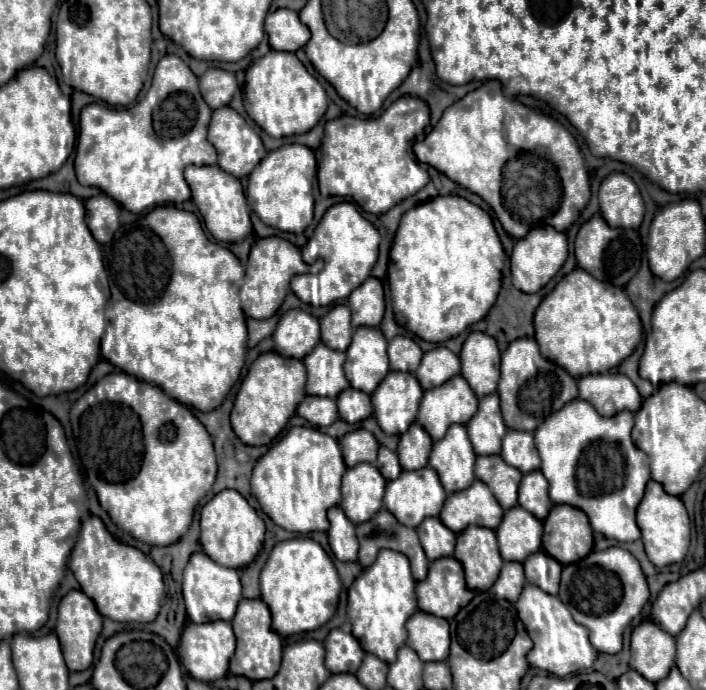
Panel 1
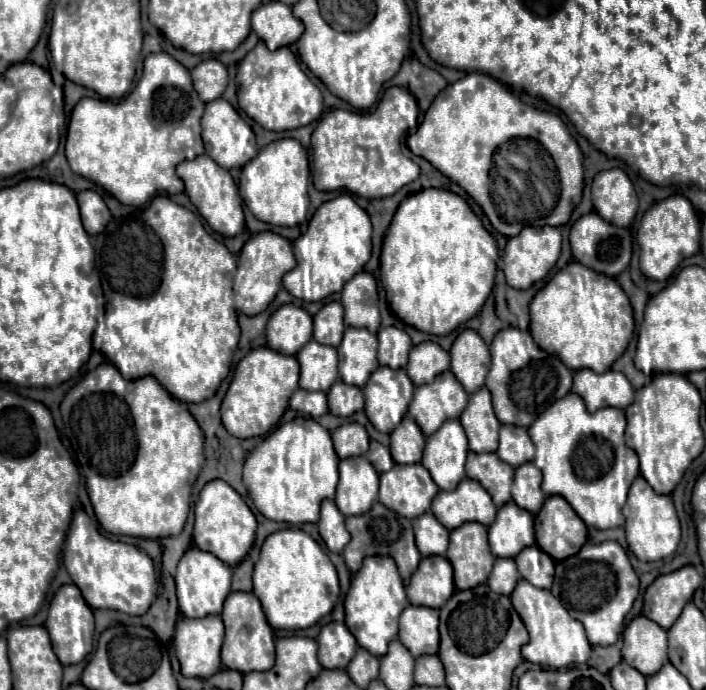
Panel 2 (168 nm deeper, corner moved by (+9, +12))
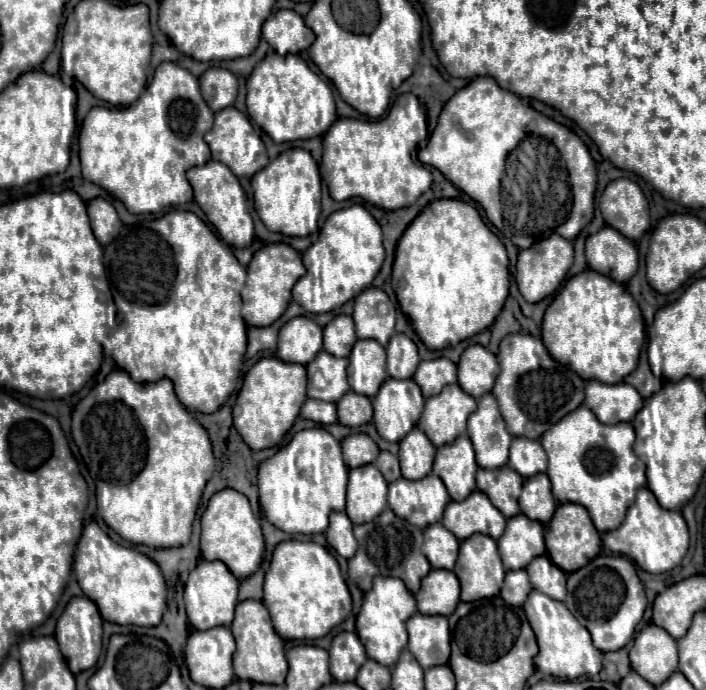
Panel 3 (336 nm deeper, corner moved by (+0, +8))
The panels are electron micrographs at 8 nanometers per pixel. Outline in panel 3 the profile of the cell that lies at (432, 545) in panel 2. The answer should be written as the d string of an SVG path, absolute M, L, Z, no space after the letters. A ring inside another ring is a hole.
M432 524L424 530L424 556L428 556L432 568L452 570L456 564L458 548L460 542L442 524Z

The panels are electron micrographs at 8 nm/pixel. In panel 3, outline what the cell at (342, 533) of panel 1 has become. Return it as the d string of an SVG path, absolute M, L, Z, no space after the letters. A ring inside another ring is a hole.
M332 512L330 514L330 526L326 530L328 544L344 558L352 558L356 554L356 538L352 534L352 522L344 512Z

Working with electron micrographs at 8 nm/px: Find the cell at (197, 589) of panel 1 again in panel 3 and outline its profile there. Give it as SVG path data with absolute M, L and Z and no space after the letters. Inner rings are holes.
M200 560L198 566L190 572L190 578L184 588L184 602L190 626L196 630L230 626L234 620L234 608L238 604L238 586L240 582L232 576L232 572L228 572L226 564Z

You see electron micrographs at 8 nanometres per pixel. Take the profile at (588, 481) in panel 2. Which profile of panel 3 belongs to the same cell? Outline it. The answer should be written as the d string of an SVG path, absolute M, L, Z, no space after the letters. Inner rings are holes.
M582 404L580 408L576 408L576 412L570 412L568 416L564 416L564 420L548 428L540 442L548 454L548 478L552 480L552 494L556 496L556 500L584 506L598 532L616 530L622 524L626 510L632 506L638 488L646 486L646 466L632 450L634 428L628 422L620 422L614 426L600 424L600 420L592 416L592 410Z

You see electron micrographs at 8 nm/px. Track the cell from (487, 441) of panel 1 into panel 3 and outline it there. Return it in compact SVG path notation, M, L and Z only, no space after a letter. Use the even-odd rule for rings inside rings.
M494 394L478 400L476 412L468 418L468 436L476 448L476 464L480 468L502 468L508 462L512 436L504 426Z

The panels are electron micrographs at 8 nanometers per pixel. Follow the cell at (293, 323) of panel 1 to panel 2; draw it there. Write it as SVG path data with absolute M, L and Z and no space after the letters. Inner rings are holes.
M285 304L271 314L265 334L269 348L281 354L295 356L299 348L307 344L307 340L311 340L313 322L303 308Z

